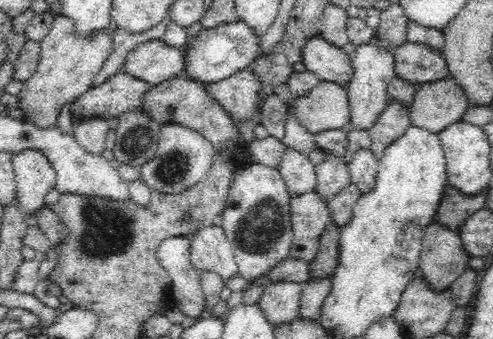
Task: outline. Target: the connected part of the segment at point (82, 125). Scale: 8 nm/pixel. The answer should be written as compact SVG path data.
M93 116L76 119L74 136L86 152L101 154L105 149L105 140L110 130L108 121L102 117Z

